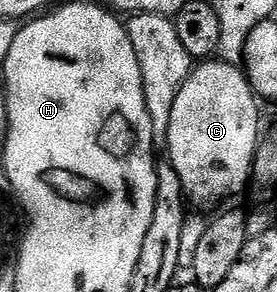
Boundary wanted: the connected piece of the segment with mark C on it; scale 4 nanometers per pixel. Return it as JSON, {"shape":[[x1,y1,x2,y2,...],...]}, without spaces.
{"shape":[[211,58,200,63,179,88,173,102,173,114,169,118,169,130,165,137,169,162,181,178,184,197,199,208,211,208,222,200,239,192,252,179,251,165,255,162,255,151,261,139,259,132,259,105,247,73,226,59]]}

